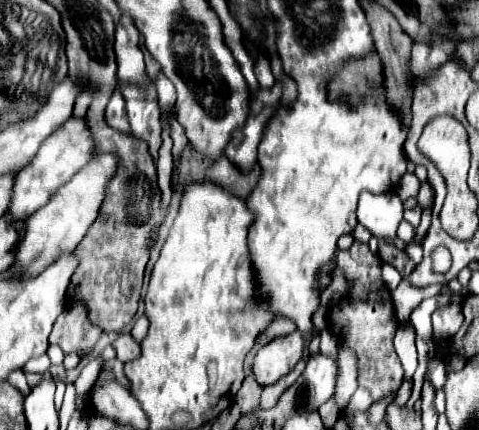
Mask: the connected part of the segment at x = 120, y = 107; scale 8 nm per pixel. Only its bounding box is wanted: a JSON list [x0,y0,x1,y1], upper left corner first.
[106,89,130,133]

